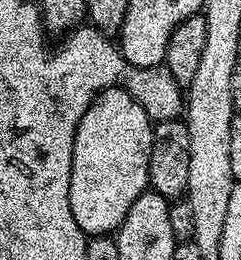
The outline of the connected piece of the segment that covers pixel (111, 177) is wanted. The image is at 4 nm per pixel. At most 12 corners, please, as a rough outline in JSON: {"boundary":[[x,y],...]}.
{"boundary":[[102,88],[75,126],[69,207],[111,235],[148,192],[153,121]]}

